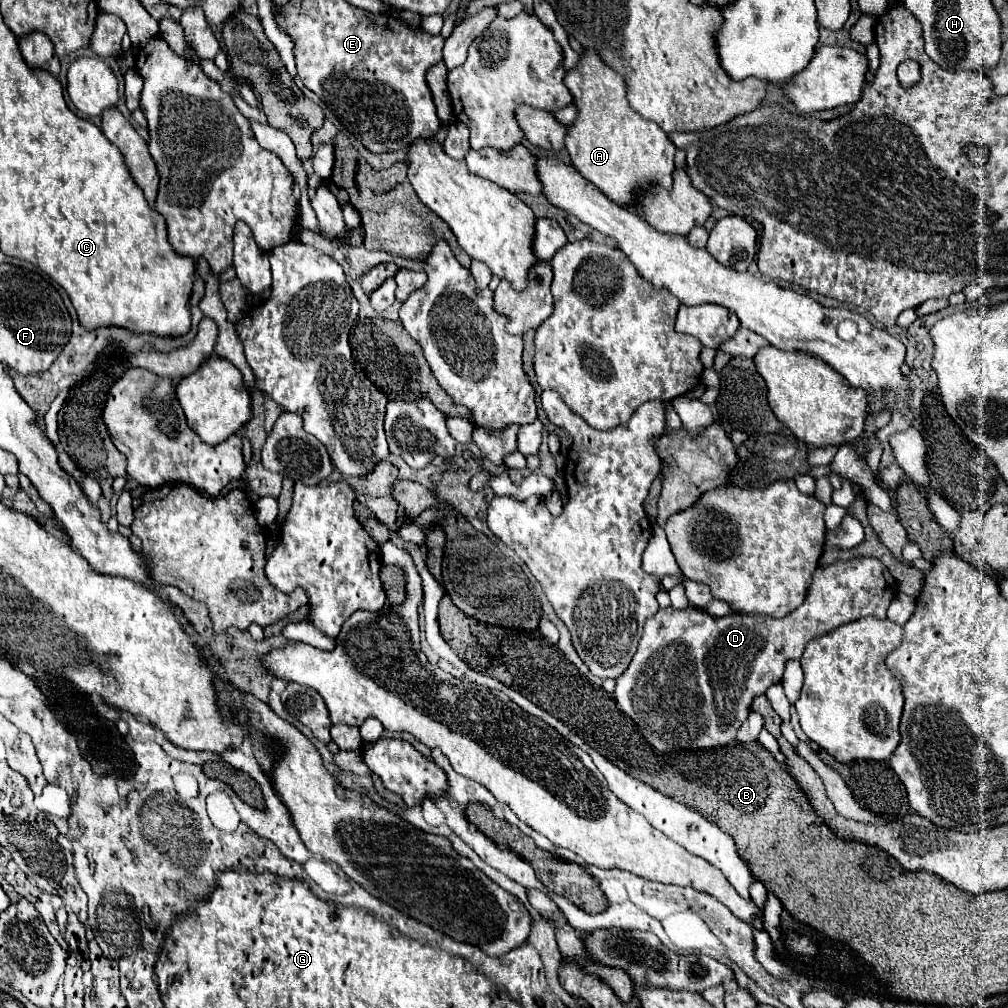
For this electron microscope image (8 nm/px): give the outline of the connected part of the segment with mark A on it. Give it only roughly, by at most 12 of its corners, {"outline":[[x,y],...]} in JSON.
{"outline":[[583,49],[565,147],[611,201],[671,189],[675,147]]}

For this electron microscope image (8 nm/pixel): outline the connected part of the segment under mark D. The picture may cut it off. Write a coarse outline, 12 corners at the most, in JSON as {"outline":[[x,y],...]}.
{"outline":[[881,561],[781,619],[659,609],[615,701],[658,751],[731,745],[807,641],[885,619]]}

